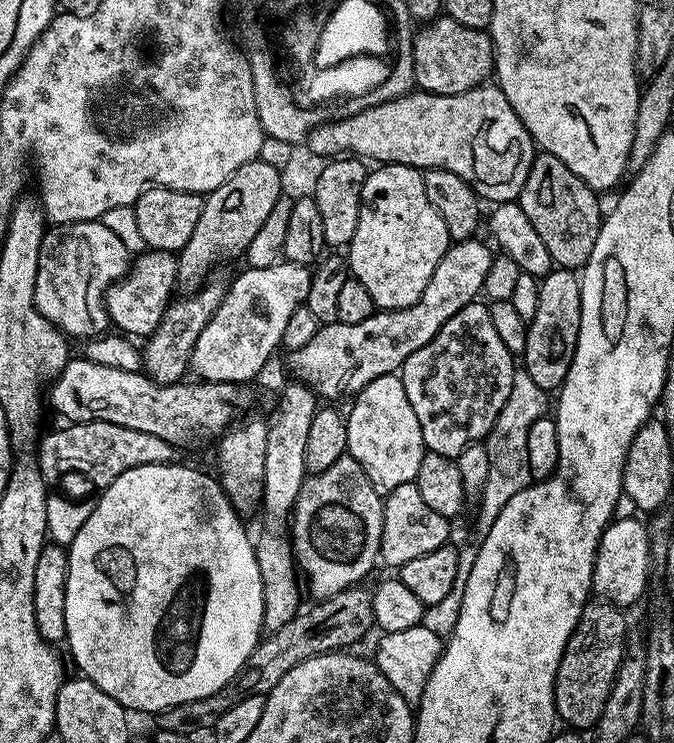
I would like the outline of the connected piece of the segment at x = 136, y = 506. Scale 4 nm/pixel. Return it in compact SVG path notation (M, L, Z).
M169 462L167 464L151 464L150 466L136 466L134 469L126 470L125 473L118 475L114 482L110 483L108 488L103 489L99 493L98 499L92 506L90 518L86 518L86 522L82 522L82 530L78 530L78 534L74 538L72 544L67 545L68 550L68 573L66 574L66 645L72 651L72 660L81 668L83 675L90 682L94 682L94 686L98 686L106 694L110 694L110 698L114 698L125 710L136 712L153 712L159 714L165 712L167 708L173 708L179 704L186 702L194 702L198 698L206 698L210 694L214 694L218 690L222 690L222 686L226 686L226 682L230 682L242 670L242 666L250 658L250 654L256 645L262 639L264 627L264 587L262 586L262 574L258 570L258 558L256 557L256 545L253 537L248 537L248 532L244 529L241 513L237 512L235 506L228 501L228 495L221 488L219 479L215 475L207 476L204 472L199 472L196 468L187 468L184 464L176 464L177 462Z

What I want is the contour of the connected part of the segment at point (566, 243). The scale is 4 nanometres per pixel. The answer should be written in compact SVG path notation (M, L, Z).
M541 151L532 160L532 169L518 197L520 209L530 218L530 226L542 238L546 250L550 250L553 265L564 270L580 270L598 242L598 230L602 219L601 197L593 192L566 162L554 158L554 154Z

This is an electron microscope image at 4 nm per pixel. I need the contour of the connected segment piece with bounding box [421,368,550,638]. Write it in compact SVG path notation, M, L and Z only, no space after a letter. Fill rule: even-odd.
M523 368L517 369L514 380L511 382L510 395L506 404L495 419L494 426L484 439L484 449L489 459L489 473L486 474L486 482L483 483L478 499L480 506L474 522L474 534L461 546L457 547L458 567L457 577L454 578L453 590L442 598L441 602L427 605L421 620L426 630L431 630L442 638L451 635L454 626L457 625L459 611L462 606L462 597L466 590L466 581L474 568L475 559L478 558L478 550L486 534L490 532L494 521L501 514L506 503L518 494L519 490L528 488L533 481L530 470L529 451L527 439L529 438L530 426L538 418L547 415L550 408L550 396L547 389L535 385L534 378Z

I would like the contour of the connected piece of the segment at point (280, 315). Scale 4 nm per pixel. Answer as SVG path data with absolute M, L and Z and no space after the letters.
M279 262L265 269L245 267L244 273L237 280L233 279L228 286L228 293L222 300L222 306L206 322L206 330L198 334L198 342L194 342L194 354L192 355L193 373L197 372L201 381L210 383L234 383L243 385L244 380L255 381L271 356L277 355L278 349L283 345L286 326L290 323L290 316L296 308L307 301L310 294L310 282L313 269L307 264L289 264Z

